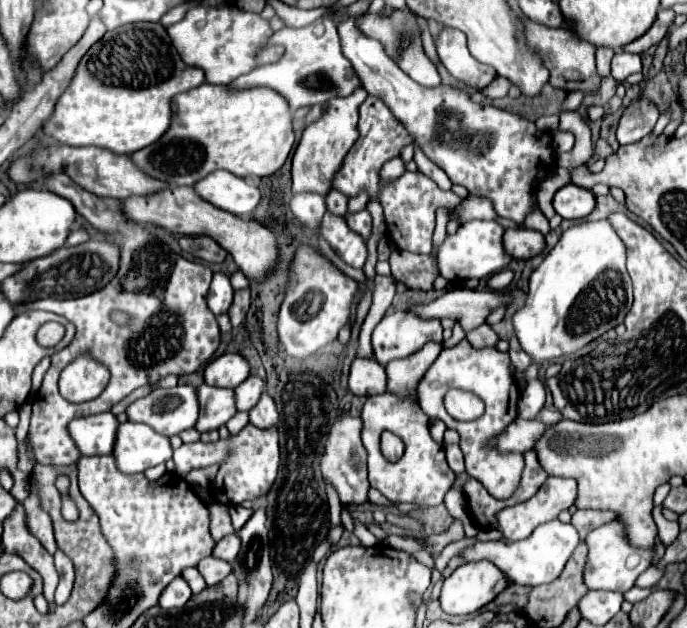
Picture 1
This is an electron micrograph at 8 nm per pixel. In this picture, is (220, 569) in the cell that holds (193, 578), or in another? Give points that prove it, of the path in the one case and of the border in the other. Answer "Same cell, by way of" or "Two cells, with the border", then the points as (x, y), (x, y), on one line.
Two cells, with the border (197, 568), (198, 571), (202, 574), (202, 577), (204, 577), (204, 579), (206, 580), (207, 586)

